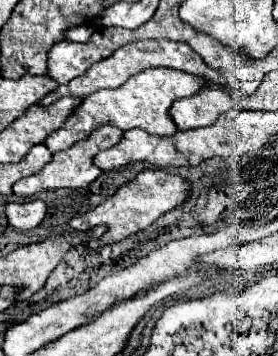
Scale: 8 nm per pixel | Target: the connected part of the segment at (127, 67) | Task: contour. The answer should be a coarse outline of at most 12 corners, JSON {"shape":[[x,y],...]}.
{"shape":[[149,39],[126,44],[40,104],[86,98],[118,88],[130,76],[166,66],[224,86],[186,42]]}

